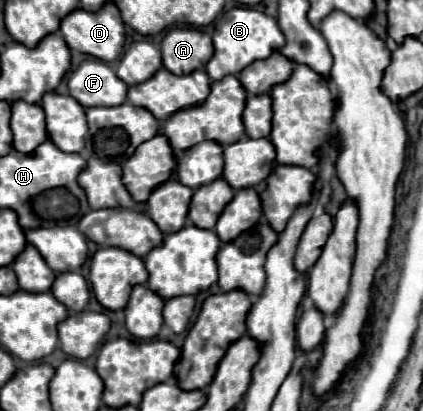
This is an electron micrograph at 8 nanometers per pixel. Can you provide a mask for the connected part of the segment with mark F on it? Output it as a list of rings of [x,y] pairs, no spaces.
[[[87,59],[71,71],[67,87],[83,107],[113,107],[127,99],[127,85],[99,59]]]

